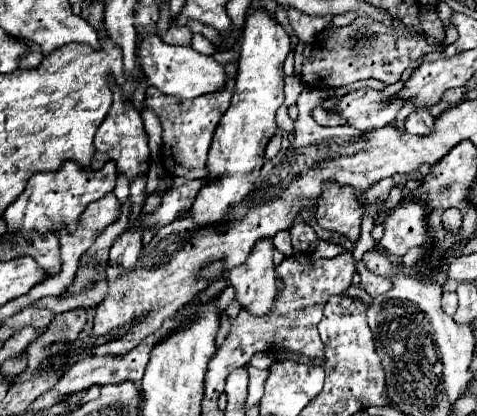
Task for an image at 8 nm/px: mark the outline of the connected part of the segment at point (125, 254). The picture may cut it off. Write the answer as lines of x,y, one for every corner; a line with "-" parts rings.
141,229
125,231
117,237
117,241
113,243
109,251
109,265
113,263
127,271
133,271
139,251
141,251

